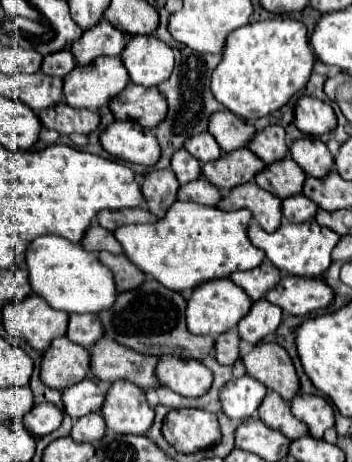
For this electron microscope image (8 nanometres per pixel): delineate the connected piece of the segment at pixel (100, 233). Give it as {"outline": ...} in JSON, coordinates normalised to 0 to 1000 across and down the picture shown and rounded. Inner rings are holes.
{"outline":[[[273,481],[261,485],[261,498],[250,498],[250,506],[239,506],[239,519],[227,528],[239,541],[256,541],[256,545],[290,545],[290,541],[307,541],[318,550],[347,545],[347,532],[324,515],[324,506],[307,502],[301,494],[278,489]]]}

